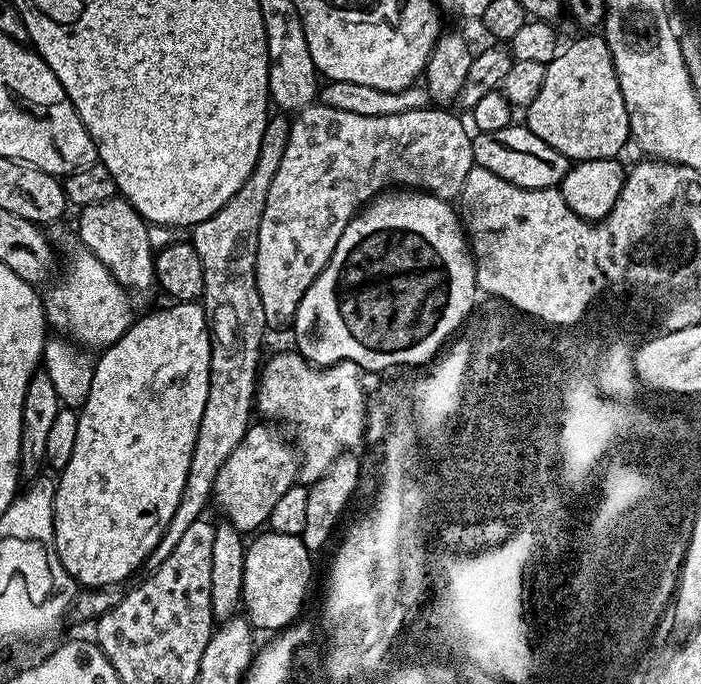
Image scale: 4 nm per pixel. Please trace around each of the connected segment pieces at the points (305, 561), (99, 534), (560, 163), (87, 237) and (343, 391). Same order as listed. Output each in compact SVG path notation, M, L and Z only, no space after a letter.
M264 530L256 538L253 544L251 541L244 549L246 570L242 608L253 629L260 631L261 628L264 632L276 634L295 623L303 613L300 611L303 610L304 599L308 596L308 583L312 580L314 556L298 536Z
M172 302L169 308L160 308L149 316L133 319L132 325L110 347L99 353L90 382L89 396L78 412L78 438L74 438L74 454L70 462L59 469L56 480L56 493L52 499L54 510L54 546L66 574L81 589L111 588L123 585L127 576L132 576L141 567L147 565L148 555L158 546L174 510L178 507L178 498L186 486L186 474L190 474L190 458L194 454L194 442L198 438L198 426L202 422L202 412L206 410L206 396L210 390L210 358L212 357L212 333L208 330L208 319L203 307L196 302Z
M509 126L493 132L476 132L472 137L472 149L476 159L475 167L490 170L490 174L498 174L498 178L506 178L506 182L510 182L514 186L523 188L555 188L559 186L566 178L570 167L568 157L563 156L558 150L554 150L554 146L542 142L542 138L538 138L538 134L531 132L527 126L516 127Z
M117 194L109 200L94 202L90 206L81 208L75 214L77 215L76 232L80 235L81 242L84 243L81 245L87 251L92 252L94 258L98 258L98 262L102 262L102 266L106 266L106 270L110 270L110 274L123 288L132 294L148 292L151 288L154 288L156 275L154 274L154 249L150 225L148 221L140 217L138 210L134 210L134 206L130 206L128 200Z
M295 350L276 352L263 361L256 386L255 411L260 412L265 421L285 420L296 427L298 445L298 476L305 485L311 486L325 476L330 466L345 450L356 450L359 444L365 443L365 424L367 422L366 387L360 381L362 370L354 362L338 362L327 366L311 364L305 356Z

